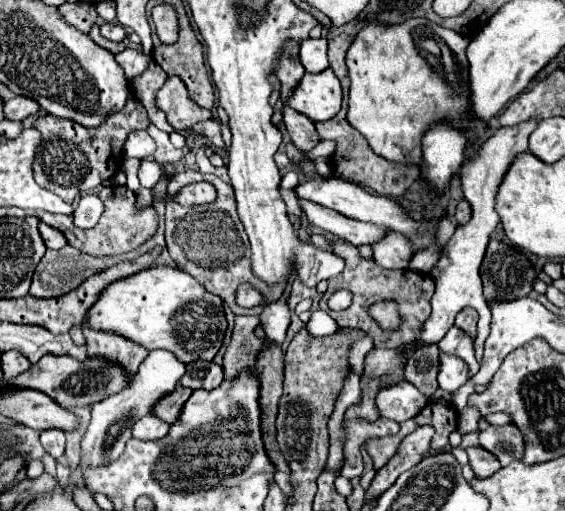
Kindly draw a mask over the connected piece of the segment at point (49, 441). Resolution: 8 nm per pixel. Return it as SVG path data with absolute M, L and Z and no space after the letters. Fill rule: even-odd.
M45 430L41 432L41 444L53 458L59 458L65 452L65 432Z

